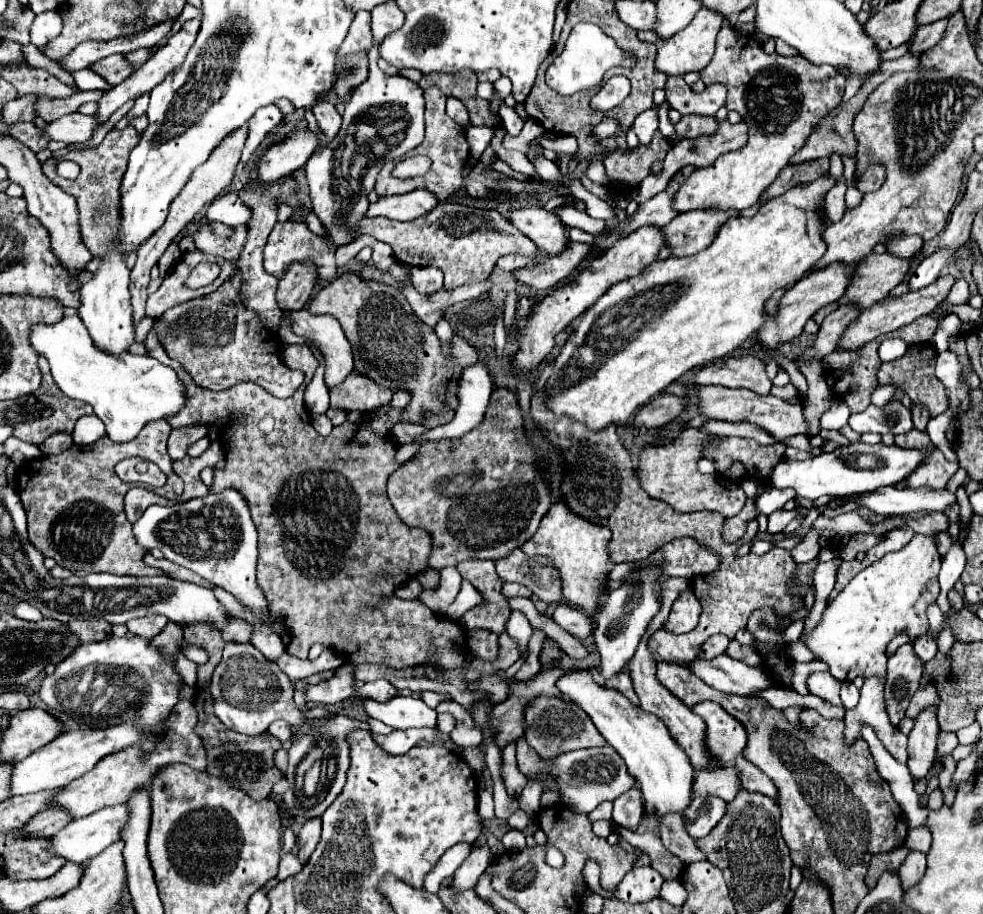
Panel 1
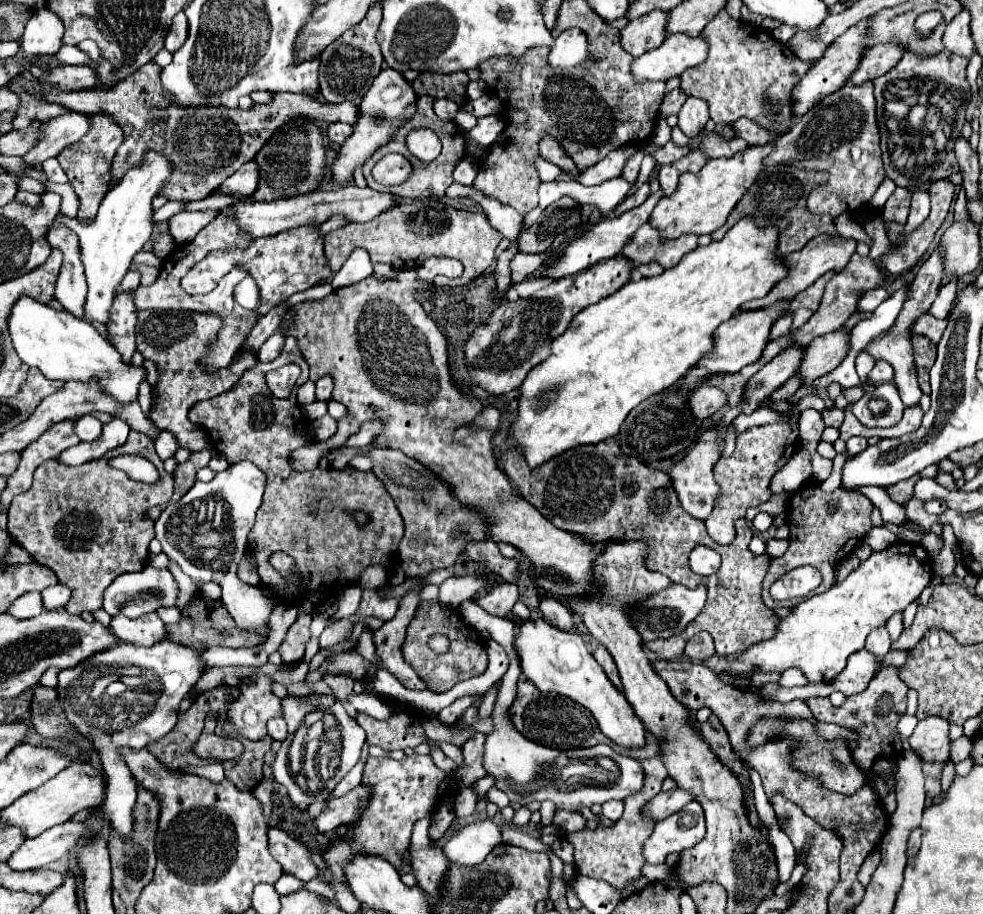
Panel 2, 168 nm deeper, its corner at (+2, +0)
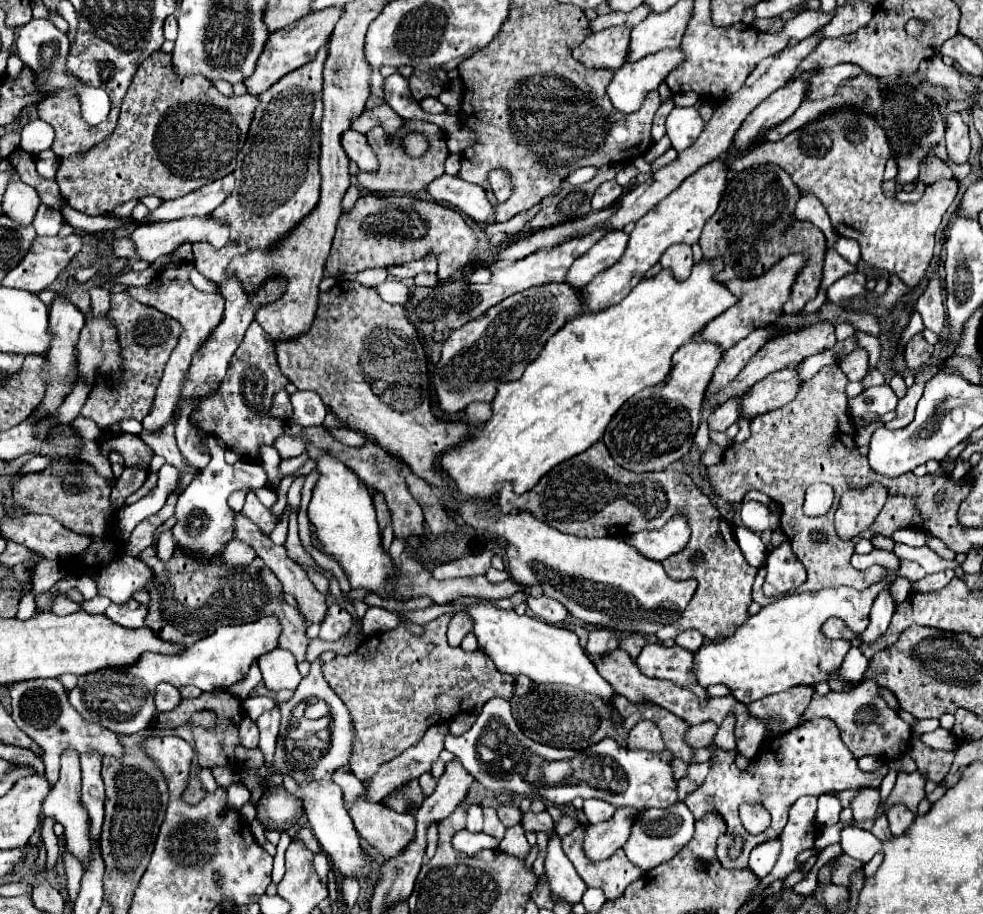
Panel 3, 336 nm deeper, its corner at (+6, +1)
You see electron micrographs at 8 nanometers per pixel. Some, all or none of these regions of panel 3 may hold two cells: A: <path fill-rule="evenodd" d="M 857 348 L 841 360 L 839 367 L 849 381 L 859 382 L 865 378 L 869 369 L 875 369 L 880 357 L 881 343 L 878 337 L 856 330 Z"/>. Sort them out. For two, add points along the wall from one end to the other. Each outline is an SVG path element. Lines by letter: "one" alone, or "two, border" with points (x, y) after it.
A: two, border (858, 347), (862, 346), (867, 352), (867, 365), (869, 368)

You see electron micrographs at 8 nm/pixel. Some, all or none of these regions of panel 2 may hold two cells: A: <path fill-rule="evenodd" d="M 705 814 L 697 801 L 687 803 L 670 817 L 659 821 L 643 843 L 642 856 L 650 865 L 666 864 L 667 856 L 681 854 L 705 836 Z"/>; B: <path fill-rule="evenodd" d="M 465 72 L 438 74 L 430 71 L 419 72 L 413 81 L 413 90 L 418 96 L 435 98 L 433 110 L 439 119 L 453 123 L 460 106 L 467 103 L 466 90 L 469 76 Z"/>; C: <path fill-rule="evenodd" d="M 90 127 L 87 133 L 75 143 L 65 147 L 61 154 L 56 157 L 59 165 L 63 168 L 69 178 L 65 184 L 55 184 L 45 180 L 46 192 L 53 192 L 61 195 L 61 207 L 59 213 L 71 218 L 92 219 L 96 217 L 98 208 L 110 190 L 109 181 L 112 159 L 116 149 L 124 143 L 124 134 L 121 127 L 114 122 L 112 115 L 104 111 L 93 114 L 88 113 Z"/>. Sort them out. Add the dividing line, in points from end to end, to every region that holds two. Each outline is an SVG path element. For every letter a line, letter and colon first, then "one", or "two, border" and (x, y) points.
A: one
B: two, border (435, 99), (438, 97), (451, 98), (459, 106)
C: two, border (69, 182), (78, 197), (78, 217)

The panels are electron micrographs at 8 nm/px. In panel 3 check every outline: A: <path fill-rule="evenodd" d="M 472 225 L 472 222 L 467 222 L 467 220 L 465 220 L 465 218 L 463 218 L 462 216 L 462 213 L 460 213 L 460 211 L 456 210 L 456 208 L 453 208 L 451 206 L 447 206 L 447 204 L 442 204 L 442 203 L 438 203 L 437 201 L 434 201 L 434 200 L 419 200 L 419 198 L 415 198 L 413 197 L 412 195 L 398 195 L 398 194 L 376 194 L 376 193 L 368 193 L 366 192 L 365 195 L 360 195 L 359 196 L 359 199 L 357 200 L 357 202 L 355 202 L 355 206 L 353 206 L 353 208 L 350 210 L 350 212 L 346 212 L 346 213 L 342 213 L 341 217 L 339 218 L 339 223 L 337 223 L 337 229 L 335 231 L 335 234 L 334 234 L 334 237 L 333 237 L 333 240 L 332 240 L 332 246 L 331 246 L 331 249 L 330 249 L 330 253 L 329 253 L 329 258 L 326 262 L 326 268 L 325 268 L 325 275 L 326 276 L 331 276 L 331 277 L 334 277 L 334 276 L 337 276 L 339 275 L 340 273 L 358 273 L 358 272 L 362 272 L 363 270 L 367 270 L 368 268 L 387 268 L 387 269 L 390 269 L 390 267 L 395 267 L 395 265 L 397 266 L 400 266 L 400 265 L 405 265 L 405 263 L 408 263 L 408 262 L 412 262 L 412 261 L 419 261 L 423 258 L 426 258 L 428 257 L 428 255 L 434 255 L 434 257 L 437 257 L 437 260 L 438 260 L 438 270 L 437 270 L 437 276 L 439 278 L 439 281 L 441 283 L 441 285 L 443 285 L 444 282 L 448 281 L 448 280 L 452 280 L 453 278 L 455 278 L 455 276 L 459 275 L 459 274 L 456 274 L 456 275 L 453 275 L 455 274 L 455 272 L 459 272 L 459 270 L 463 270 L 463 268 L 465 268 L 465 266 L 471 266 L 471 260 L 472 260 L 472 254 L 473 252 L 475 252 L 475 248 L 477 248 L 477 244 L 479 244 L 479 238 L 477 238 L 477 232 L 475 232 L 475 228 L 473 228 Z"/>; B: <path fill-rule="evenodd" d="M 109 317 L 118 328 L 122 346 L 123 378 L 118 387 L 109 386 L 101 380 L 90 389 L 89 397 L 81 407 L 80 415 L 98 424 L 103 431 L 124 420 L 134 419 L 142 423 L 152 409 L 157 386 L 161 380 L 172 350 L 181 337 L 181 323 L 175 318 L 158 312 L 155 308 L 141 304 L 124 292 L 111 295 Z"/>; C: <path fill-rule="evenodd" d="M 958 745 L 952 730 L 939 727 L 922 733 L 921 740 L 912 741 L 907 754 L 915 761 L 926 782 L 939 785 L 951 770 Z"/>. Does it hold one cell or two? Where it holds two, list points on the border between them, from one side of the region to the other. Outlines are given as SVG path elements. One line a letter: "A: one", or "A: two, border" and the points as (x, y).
A: one
B: one
C: two, border (921, 739), (924, 743), (936, 749), (954, 752)

